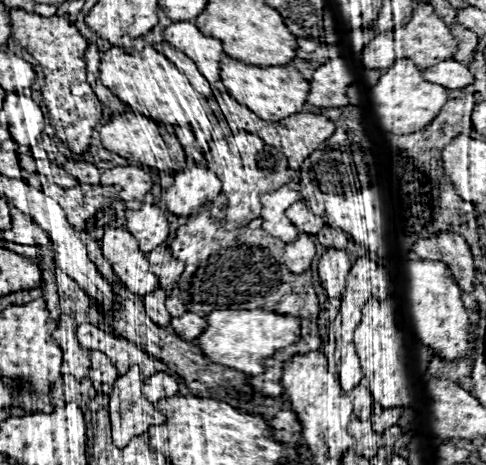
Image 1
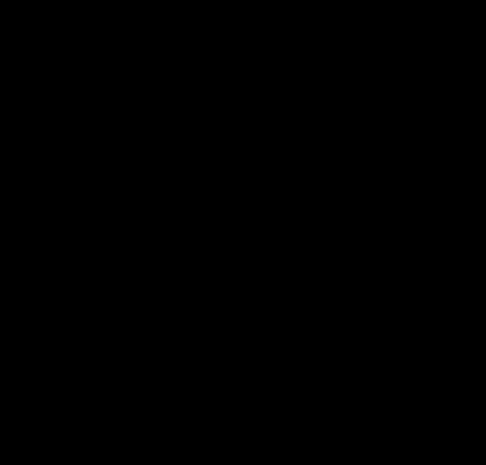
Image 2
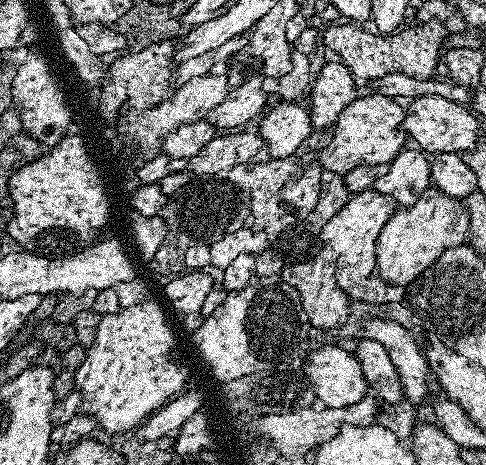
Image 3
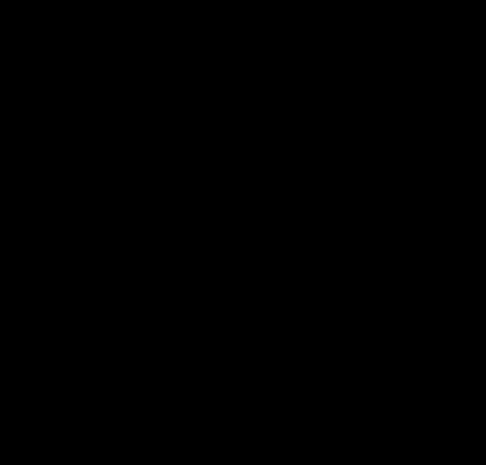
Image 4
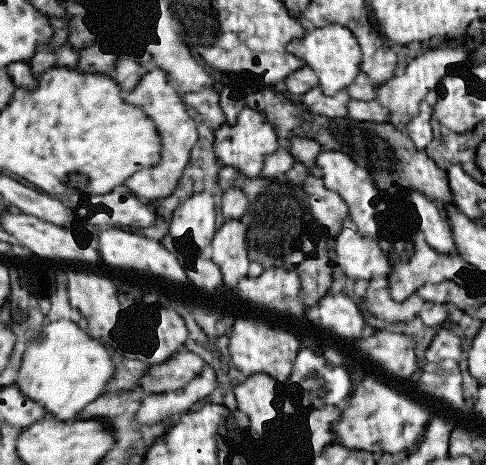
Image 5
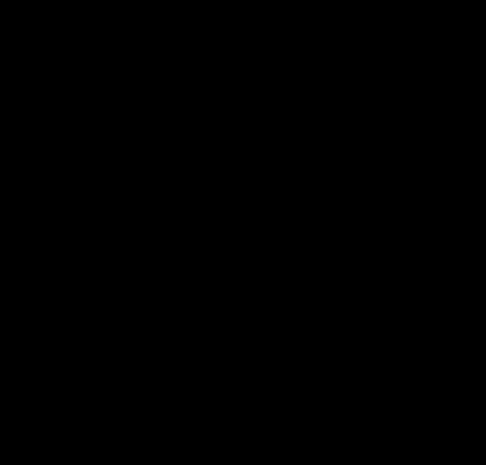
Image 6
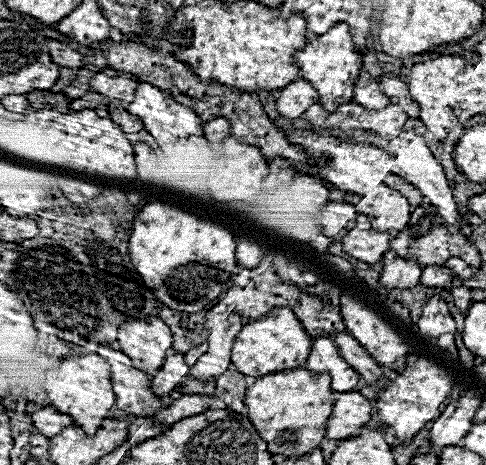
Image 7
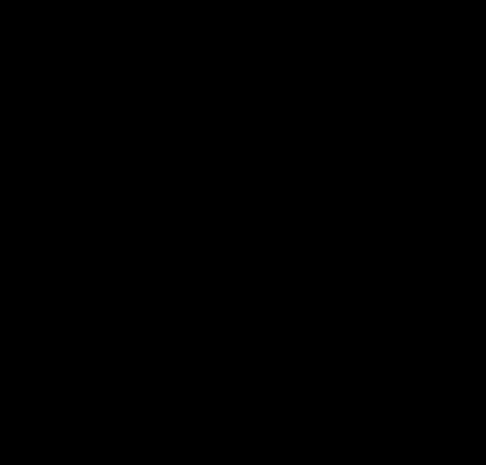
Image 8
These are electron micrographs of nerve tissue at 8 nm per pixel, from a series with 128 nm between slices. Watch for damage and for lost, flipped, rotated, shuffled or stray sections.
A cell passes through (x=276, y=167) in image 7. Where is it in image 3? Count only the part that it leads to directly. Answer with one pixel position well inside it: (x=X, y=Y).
(x=148, y=198)

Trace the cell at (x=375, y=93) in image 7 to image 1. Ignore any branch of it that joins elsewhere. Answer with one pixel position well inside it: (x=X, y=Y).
(x=101, y=372)

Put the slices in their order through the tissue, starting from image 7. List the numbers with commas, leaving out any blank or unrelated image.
7, 1, 3, 5

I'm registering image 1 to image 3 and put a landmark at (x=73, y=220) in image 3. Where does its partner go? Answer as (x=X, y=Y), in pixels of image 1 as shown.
(x=267, y=451)

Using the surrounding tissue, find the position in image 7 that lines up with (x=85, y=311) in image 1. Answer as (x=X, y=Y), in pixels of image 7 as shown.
(x=391, y=154)

